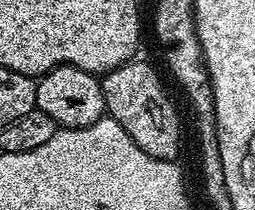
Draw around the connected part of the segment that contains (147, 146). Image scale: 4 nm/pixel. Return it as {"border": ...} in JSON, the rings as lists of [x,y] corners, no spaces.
{"border":[[[129,61],[124,66],[107,72],[100,79],[100,88],[104,94],[104,105],[107,114],[150,157],[155,159],[175,160],[180,151],[180,115],[160,80],[160,75],[148,63]]]}

